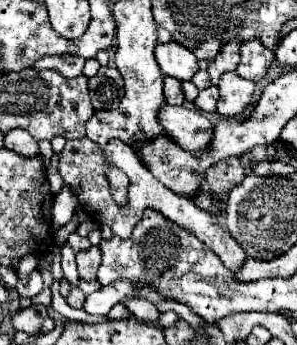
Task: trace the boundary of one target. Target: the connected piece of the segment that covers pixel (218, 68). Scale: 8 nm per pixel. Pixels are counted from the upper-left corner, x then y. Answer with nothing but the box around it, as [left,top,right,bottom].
[208,42,240,86]

